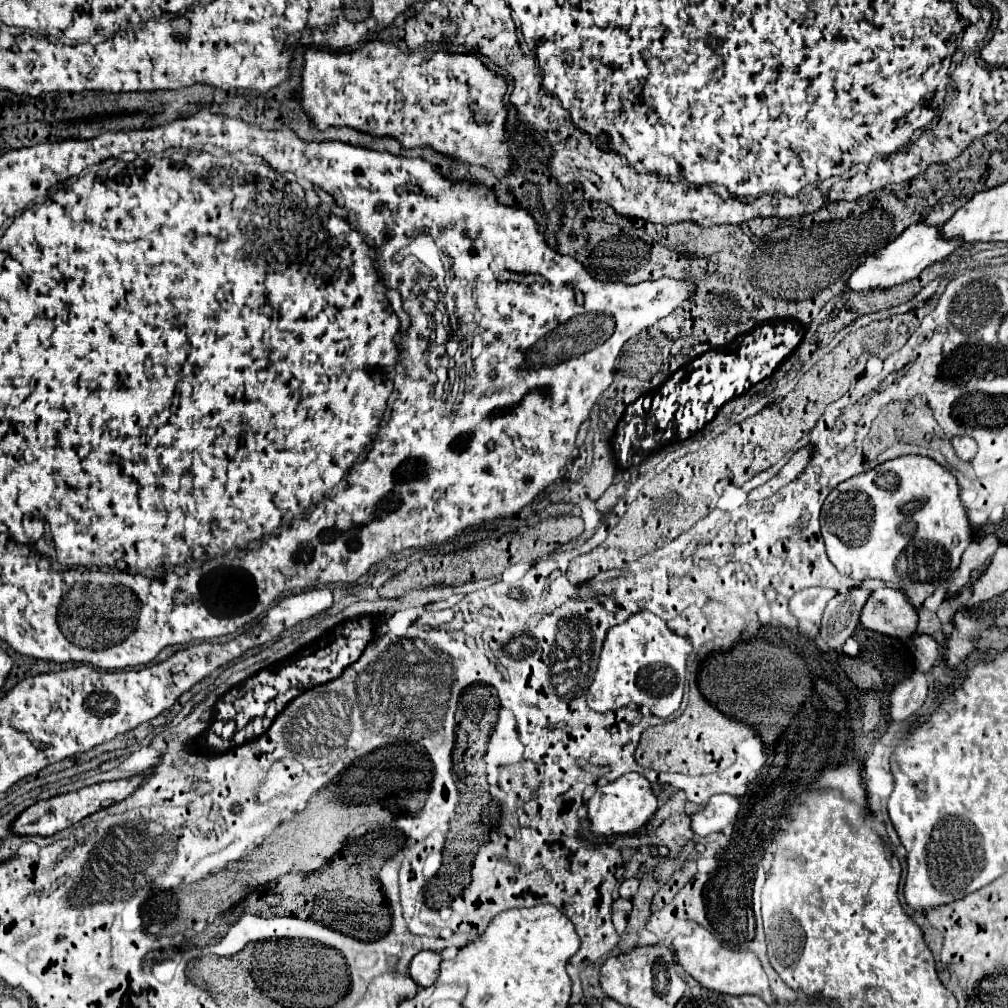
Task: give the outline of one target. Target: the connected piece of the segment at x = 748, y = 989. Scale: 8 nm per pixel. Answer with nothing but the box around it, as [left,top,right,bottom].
[672,924,776,1004]

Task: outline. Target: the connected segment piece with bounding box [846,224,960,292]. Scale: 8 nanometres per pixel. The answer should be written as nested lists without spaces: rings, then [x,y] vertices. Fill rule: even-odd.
[[[914,224],[906,228],[896,240],[892,240],[886,248],[880,248],[872,256],[866,258],[866,262],[854,270],[854,274],[848,278],[846,288],[854,292],[868,292],[868,290],[886,290],[904,282],[910,282],[918,278],[918,274],[928,268],[934,262],[944,260],[950,252],[954,252],[960,246],[960,242],[944,240],[940,234],[940,228],[924,226],[924,224]]]

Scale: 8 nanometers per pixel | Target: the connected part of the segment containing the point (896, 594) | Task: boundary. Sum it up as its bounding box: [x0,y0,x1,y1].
[860,586,918,640]

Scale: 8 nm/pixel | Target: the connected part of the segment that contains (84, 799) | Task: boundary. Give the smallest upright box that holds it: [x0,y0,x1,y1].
[10,776,142,836]

